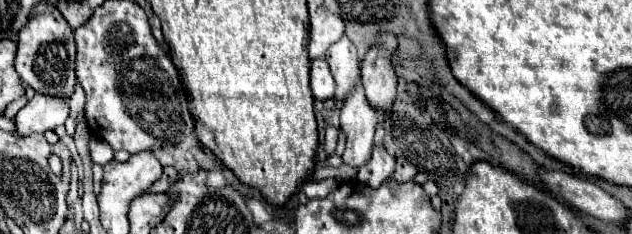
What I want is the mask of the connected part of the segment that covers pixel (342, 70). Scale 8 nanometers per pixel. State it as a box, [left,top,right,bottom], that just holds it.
[327,35,361,101]

